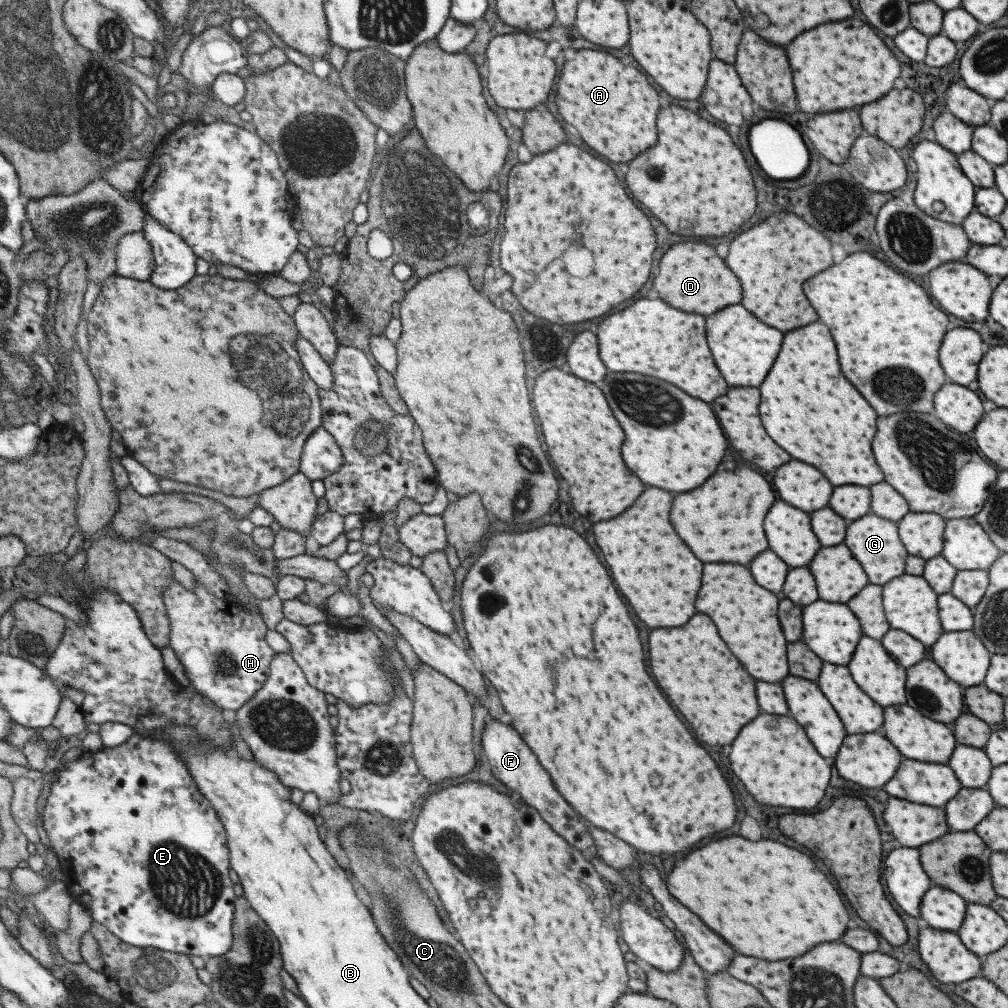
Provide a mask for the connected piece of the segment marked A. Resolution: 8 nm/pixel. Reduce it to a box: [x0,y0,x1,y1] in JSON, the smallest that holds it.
[555,50,657,162]

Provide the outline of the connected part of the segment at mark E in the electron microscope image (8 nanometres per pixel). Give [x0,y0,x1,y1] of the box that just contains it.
[43,734,238,958]

